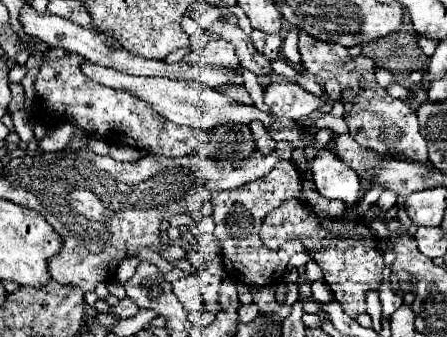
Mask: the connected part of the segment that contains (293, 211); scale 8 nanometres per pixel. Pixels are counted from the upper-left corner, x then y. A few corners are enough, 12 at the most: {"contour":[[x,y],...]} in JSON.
{"contour":[[287,199],[267,213],[263,245],[299,239],[353,319],[381,291],[383,253],[365,219],[323,219]]}

